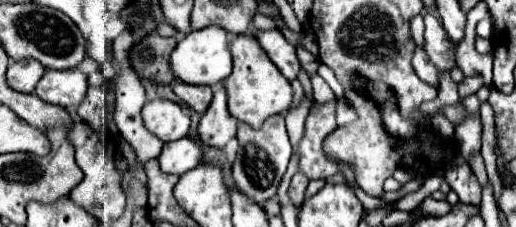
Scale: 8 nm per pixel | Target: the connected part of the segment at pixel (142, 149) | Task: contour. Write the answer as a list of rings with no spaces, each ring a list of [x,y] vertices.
[[[129,27],[123,29],[123,33],[119,35],[113,41],[114,57],[117,57],[117,61],[121,63],[121,75],[117,77],[117,111],[115,111],[115,121],[117,121],[117,127],[119,127],[119,133],[131,143],[131,147],[135,149],[137,153],[137,159],[141,163],[153,159],[159,155],[161,147],[163,147],[163,141],[155,135],[151,135],[145,127],[143,127],[143,119],[141,119],[141,109],[145,105],[145,89],[141,85],[141,79],[137,77],[137,73],[131,69],[129,65],[128,49],[133,43],[133,33],[129,31]]]

